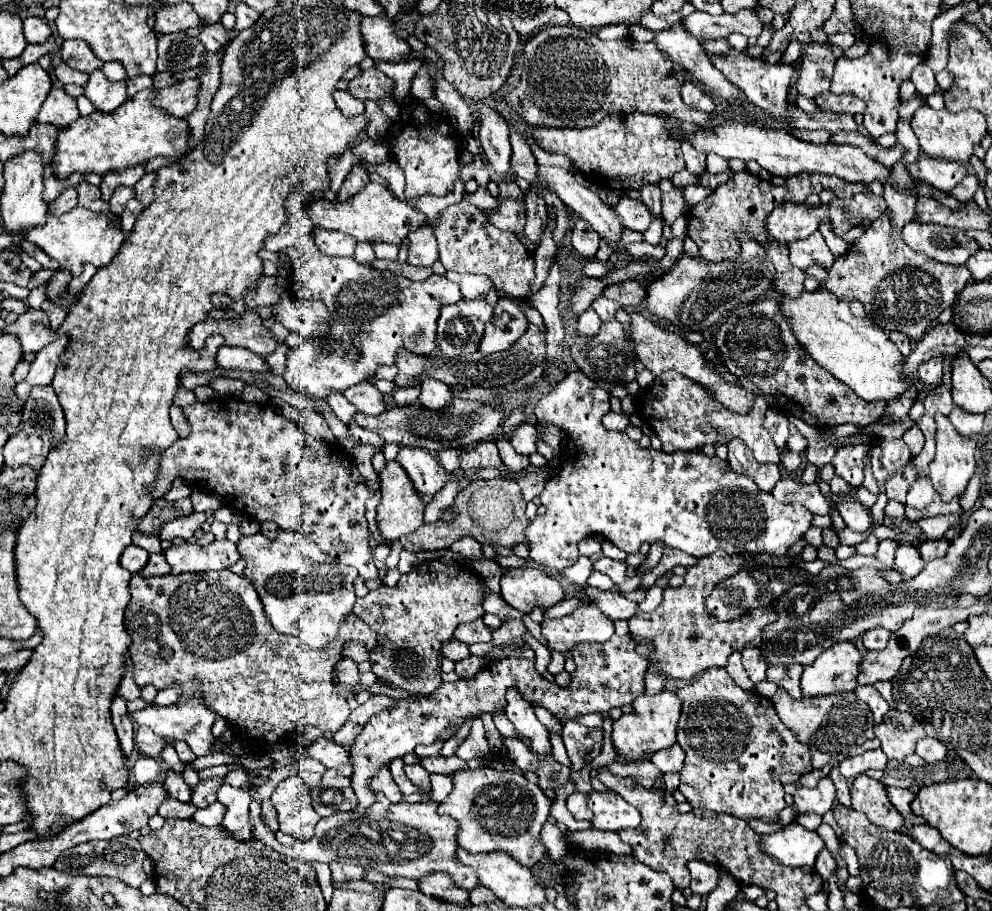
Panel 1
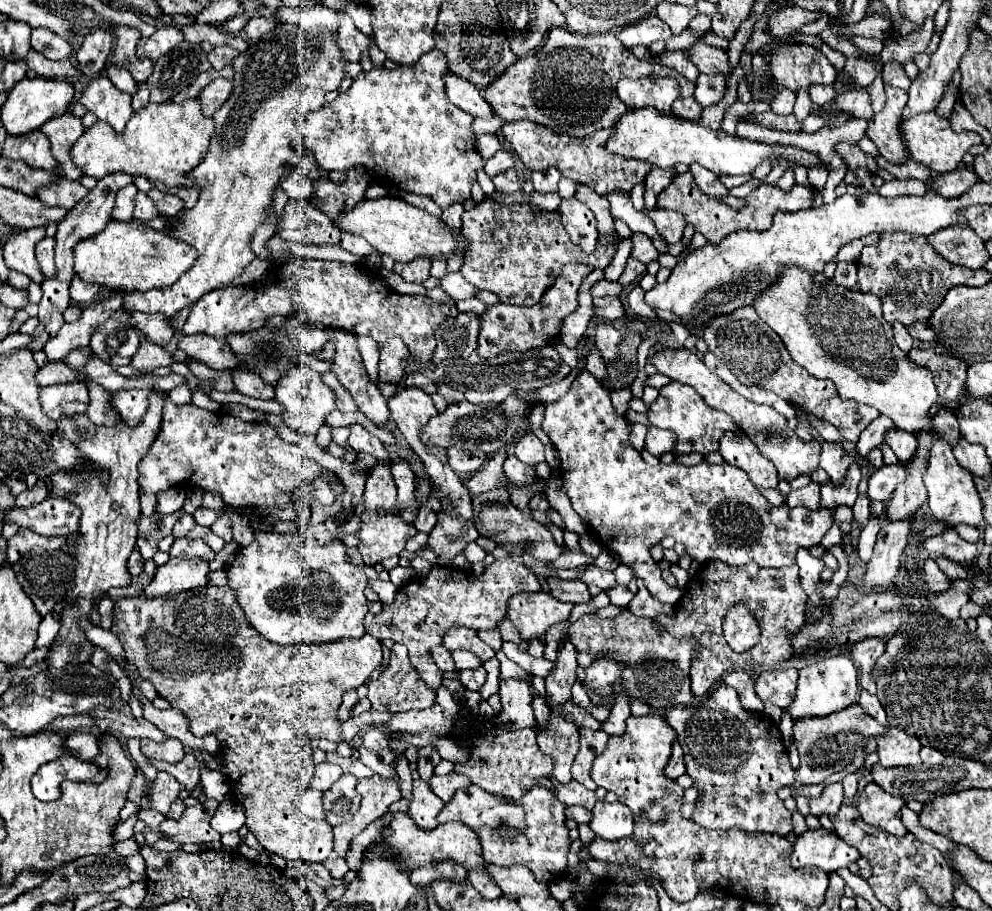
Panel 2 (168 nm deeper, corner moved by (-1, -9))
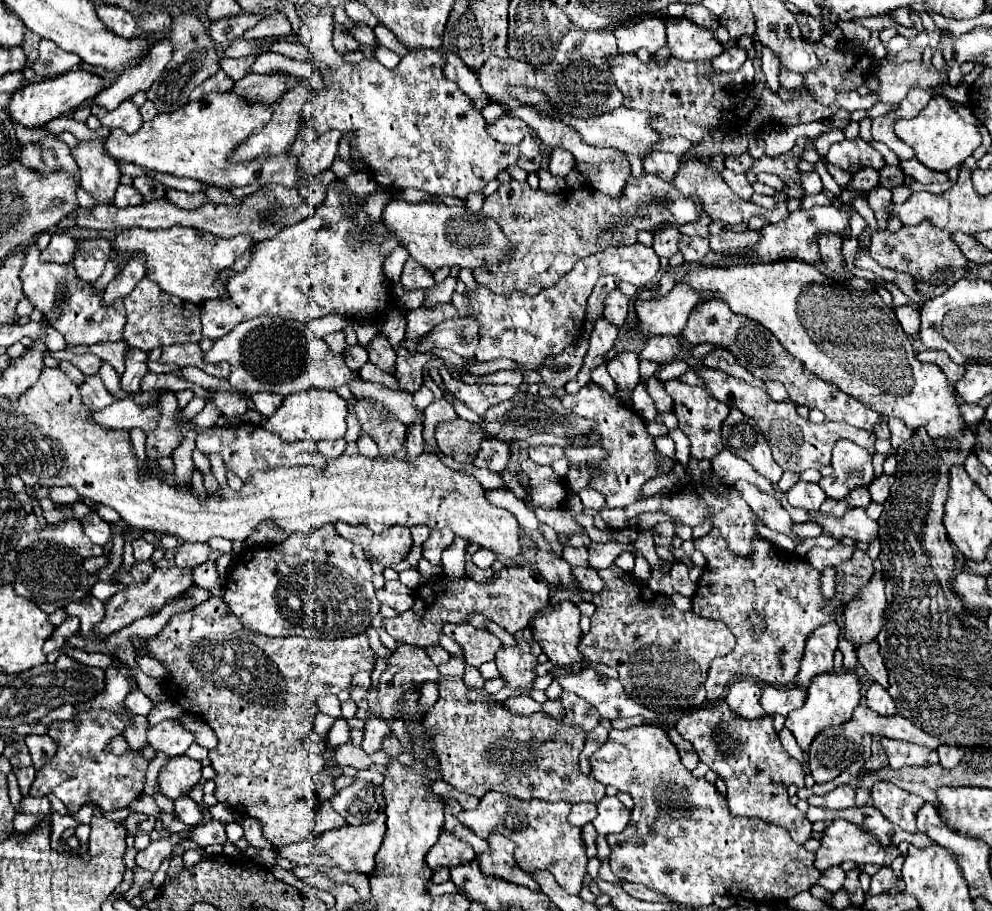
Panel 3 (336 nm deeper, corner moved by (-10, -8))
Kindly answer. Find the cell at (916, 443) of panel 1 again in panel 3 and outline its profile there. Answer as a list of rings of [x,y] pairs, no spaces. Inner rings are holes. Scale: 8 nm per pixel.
[[[887,418],[887,426],[891,430],[891,446],[893,448],[899,448],[903,442],[907,442],[909,438],[913,438],[913,430],[909,430],[905,426],[903,420],[897,420],[897,418]]]

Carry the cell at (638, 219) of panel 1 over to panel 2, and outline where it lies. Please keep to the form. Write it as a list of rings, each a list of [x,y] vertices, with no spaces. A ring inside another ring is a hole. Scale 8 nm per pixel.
[[[660,209],[660,211],[650,211],[648,217],[656,223],[656,229],[660,231],[660,235],[668,241],[668,243],[678,243],[684,227],[686,227],[686,219],[684,215],[676,213],[676,211],[668,211],[668,209]]]

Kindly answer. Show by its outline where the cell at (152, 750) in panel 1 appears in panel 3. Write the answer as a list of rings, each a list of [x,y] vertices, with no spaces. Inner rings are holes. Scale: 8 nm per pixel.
[[[163,720],[161,724],[147,730],[147,742],[167,756],[181,756],[193,744],[193,734],[183,730],[173,720]]]

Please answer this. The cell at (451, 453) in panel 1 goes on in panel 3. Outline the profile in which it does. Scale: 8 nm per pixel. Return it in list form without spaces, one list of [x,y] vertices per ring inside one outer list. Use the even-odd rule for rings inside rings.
[[[483,440],[479,444],[479,450],[471,456],[473,466],[489,468],[491,472],[501,474],[507,468],[509,462],[509,446],[497,440]]]

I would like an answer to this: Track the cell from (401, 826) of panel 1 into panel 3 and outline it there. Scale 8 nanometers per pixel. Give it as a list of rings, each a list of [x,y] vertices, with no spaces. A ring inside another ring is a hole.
[[[491,832],[487,836],[487,844],[489,844],[489,850],[477,854],[483,876],[503,878],[507,882],[527,886],[529,890],[539,890],[537,882],[515,864],[515,860],[513,860],[515,844],[507,836]]]

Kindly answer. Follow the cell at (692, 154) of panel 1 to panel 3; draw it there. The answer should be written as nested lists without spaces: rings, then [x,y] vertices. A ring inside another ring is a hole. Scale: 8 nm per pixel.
[[[723,170],[721,176],[723,176],[723,180],[727,182],[727,186],[729,186],[741,200],[749,200],[749,198],[751,198],[753,188],[751,188],[751,184],[747,182],[745,174],[735,174],[735,172]]]

